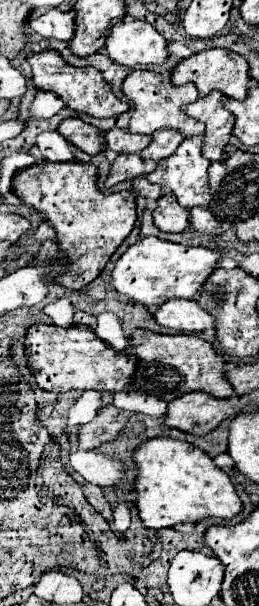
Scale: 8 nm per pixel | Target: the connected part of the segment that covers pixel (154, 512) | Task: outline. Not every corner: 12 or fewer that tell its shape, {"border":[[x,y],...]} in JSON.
{"border":[[186,440],[134,454],[146,528],[234,518],[232,478]]}

